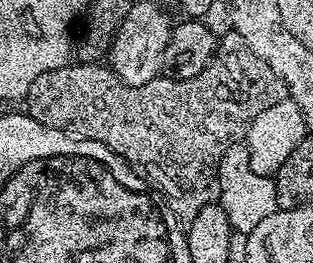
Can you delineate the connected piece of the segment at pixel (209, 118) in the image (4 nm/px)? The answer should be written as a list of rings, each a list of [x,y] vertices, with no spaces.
[[[228,32],[219,35],[216,54],[210,64],[206,64],[206,68],[190,80],[158,76],[146,84],[131,86],[107,65],[90,62],[54,68],[54,72],[42,72],[42,76],[36,77],[28,89],[26,113],[38,120],[38,124],[46,124],[46,128],[54,128],[73,138],[106,144],[110,152],[143,175],[167,199],[167,209],[177,219],[190,220],[198,216],[202,208],[213,205],[219,199],[222,193],[220,161],[227,156],[228,149],[239,142],[241,145],[247,139],[250,124],[254,124],[258,115],[287,97],[286,84],[271,70],[270,64],[254,56],[254,52],[246,48],[246,40],[242,40],[242,36]]]

